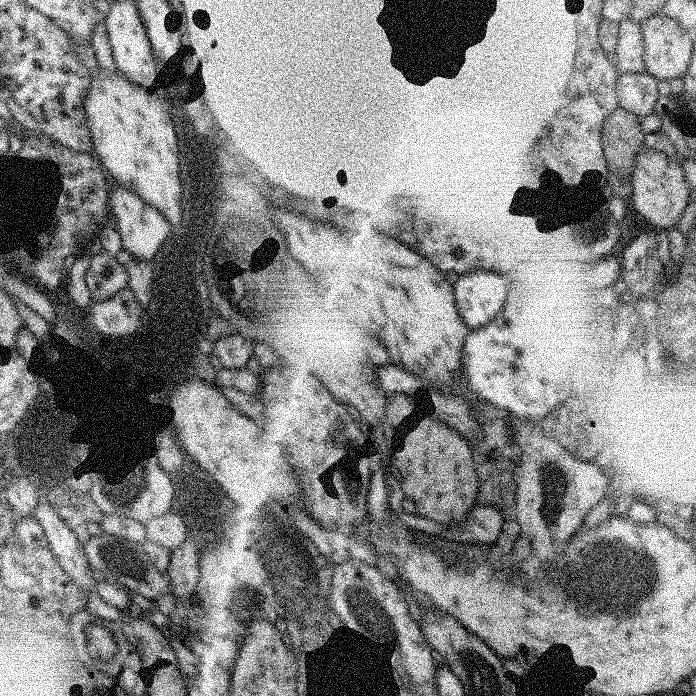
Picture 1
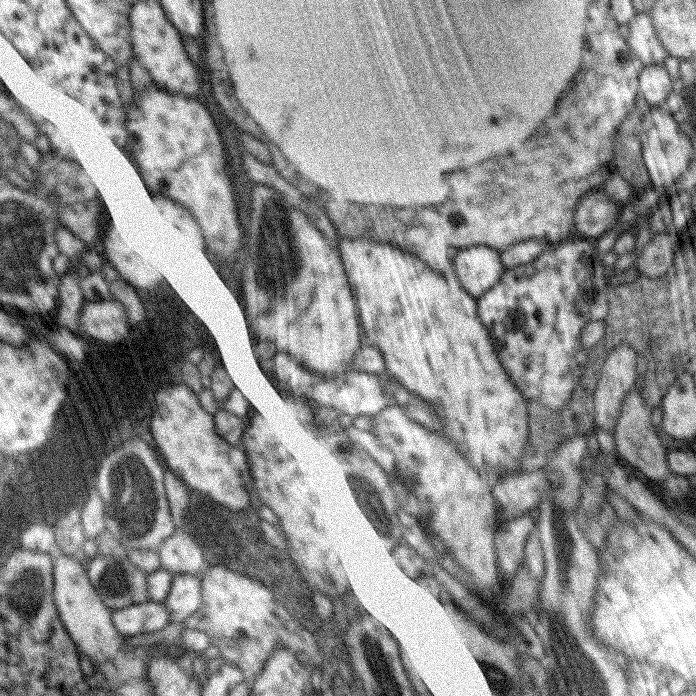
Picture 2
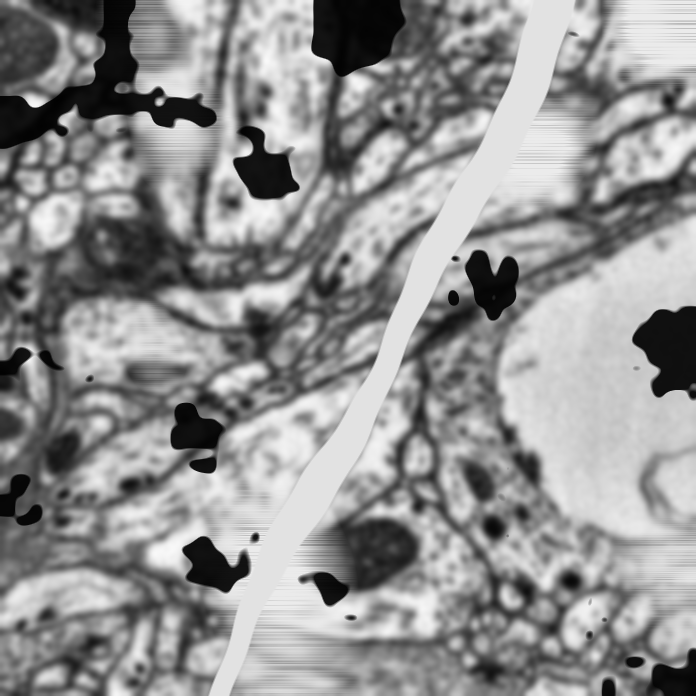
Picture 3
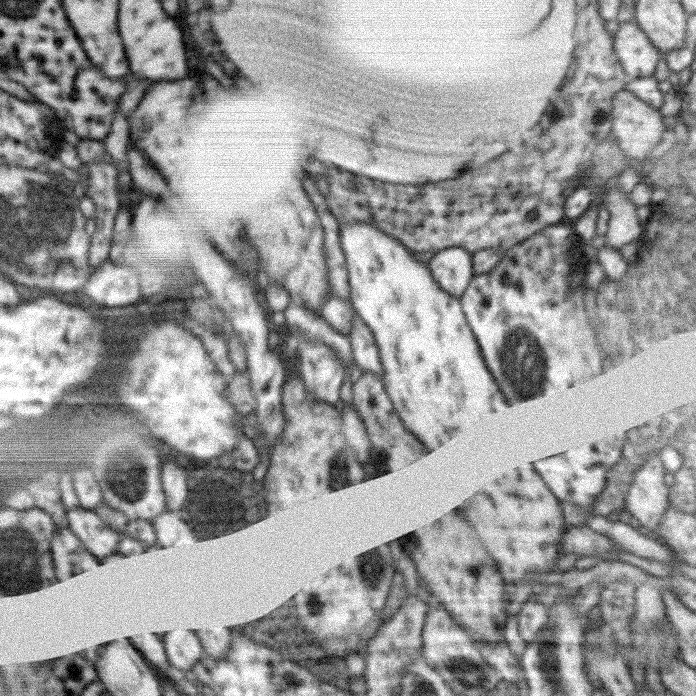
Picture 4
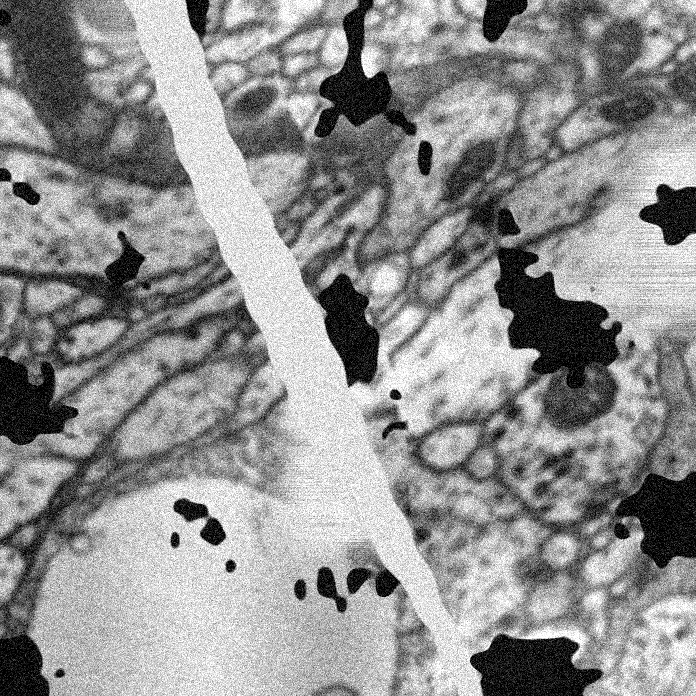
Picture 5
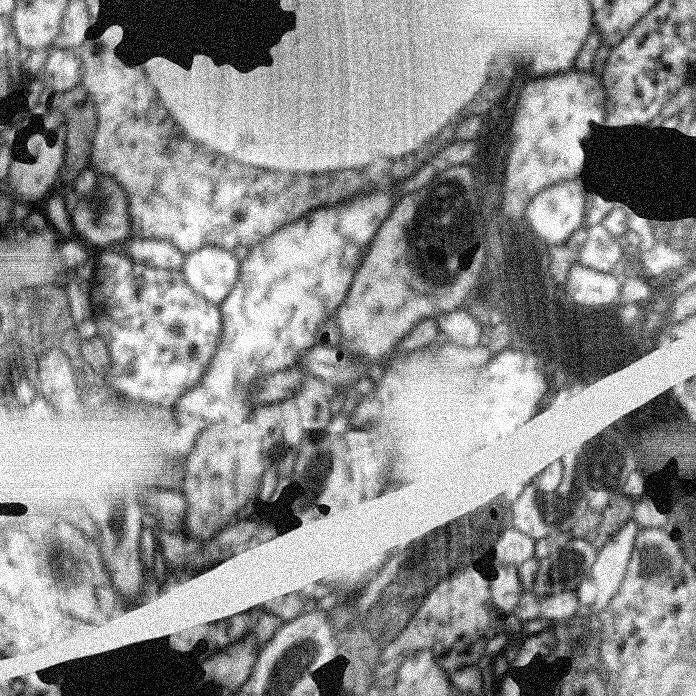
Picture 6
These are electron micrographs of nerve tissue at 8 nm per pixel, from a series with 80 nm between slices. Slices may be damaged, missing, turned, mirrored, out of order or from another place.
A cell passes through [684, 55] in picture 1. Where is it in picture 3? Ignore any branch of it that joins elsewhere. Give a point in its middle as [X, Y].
[685, 633]

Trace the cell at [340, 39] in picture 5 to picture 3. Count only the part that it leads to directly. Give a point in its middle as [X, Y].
[30, 183]

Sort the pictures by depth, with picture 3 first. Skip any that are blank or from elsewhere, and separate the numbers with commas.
3, 5, 4, 2, 6, 1

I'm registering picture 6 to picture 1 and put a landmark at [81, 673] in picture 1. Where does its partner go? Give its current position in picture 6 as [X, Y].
[600, 683]

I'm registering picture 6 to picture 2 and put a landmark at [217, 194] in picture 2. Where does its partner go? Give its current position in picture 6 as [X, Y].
[511, 178]

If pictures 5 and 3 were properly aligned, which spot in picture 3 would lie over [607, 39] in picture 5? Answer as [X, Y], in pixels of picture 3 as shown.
[5, 410]

